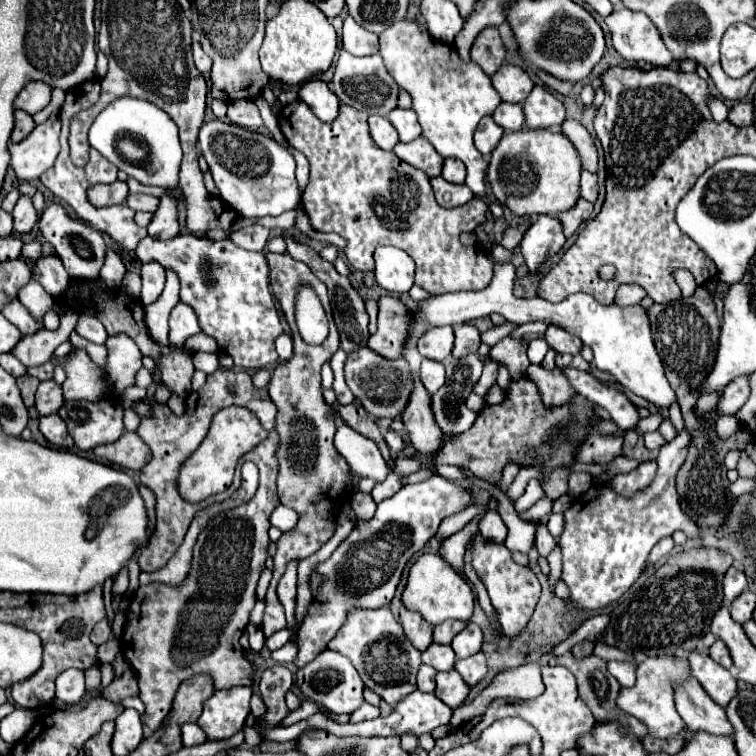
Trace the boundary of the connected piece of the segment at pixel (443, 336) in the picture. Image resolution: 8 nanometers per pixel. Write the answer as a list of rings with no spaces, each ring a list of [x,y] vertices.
[[[434,326],[434,328],[428,328],[428,332],[420,336],[418,350],[424,358],[442,362],[450,356],[452,344],[454,344],[452,326]]]

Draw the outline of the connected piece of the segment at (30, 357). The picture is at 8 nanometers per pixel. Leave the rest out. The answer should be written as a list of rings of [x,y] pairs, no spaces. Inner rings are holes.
[[[68,310],[62,318],[60,318],[60,328],[56,332],[50,332],[50,330],[40,330],[36,334],[30,334],[30,336],[24,336],[16,348],[12,350],[12,354],[24,364],[24,366],[40,366],[40,364],[46,364],[54,350],[64,342],[68,340],[70,332],[74,330],[78,322],[78,310]]]

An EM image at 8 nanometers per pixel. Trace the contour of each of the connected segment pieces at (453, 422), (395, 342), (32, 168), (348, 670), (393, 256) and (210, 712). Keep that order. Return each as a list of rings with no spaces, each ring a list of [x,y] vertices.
[[[468,354],[464,358],[450,358],[446,362],[446,384],[436,394],[432,394],[434,420],[444,432],[444,436],[456,438],[458,434],[466,432],[476,420],[476,412],[470,412],[466,408],[466,398],[472,394],[472,388],[476,386],[480,374],[482,374],[482,360],[478,358],[478,354]]]
[[[382,296],[378,308],[378,332],[370,336],[368,346],[384,358],[400,358],[412,328],[410,308],[398,296]]]
[[[54,114],[44,124],[38,124],[22,142],[8,144],[8,152],[12,156],[10,166],[20,180],[36,180],[54,164],[60,152],[58,136],[60,120]]]
[[[324,650],[312,664],[300,668],[296,674],[296,684],[298,684],[300,692],[304,694],[304,698],[326,706],[334,714],[352,714],[356,708],[360,708],[364,704],[362,678],[358,676],[356,668],[352,666],[352,662],[348,658],[344,658],[332,650]]]
[[[380,246],[374,252],[376,282],[388,292],[408,292],[414,284],[412,258],[394,246]]]
[[[230,688],[216,690],[206,702],[198,726],[204,730],[208,740],[228,740],[246,722],[250,714],[252,688]]]

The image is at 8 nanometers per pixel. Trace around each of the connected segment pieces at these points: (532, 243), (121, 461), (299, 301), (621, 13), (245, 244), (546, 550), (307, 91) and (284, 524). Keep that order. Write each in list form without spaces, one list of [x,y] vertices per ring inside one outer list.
[[[538,216],[520,242],[520,252],[528,272],[536,274],[538,268],[564,246],[564,242],[566,238],[562,234],[560,220],[552,216]]]
[[[124,432],[116,442],[102,444],[94,448],[98,458],[108,460],[114,466],[128,468],[128,470],[142,470],[144,464],[150,460],[150,448],[142,442],[138,434]]]
[[[300,288],[300,296],[296,298],[296,322],[302,338],[308,340],[308,344],[322,344],[322,340],[328,336],[328,320],[312,288]]]
[[[620,8],[606,16],[616,52],[626,60],[644,60],[654,66],[672,66],[676,60],[664,46],[658,28],[642,12]]]
[[[252,224],[244,230],[238,230],[230,236],[230,240],[246,250],[254,250],[254,252],[264,252],[266,248],[266,240],[268,240],[268,234],[270,230],[268,228],[262,228],[258,224]]]
[[[530,520],[532,524],[536,524],[536,550],[540,556],[548,556],[552,552],[552,548],[556,546],[554,536],[548,532],[546,524],[542,524],[540,520]]]
[[[308,80],[300,90],[298,96],[312,108],[312,112],[322,122],[334,122],[338,116],[340,100],[338,96],[328,88],[324,80]]]
[[[278,506],[274,512],[272,512],[272,518],[270,518],[270,522],[272,522],[272,526],[276,526],[276,528],[290,528],[290,522],[296,522],[300,518],[300,514],[298,512],[294,512],[292,508],[288,508],[288,506]]]

